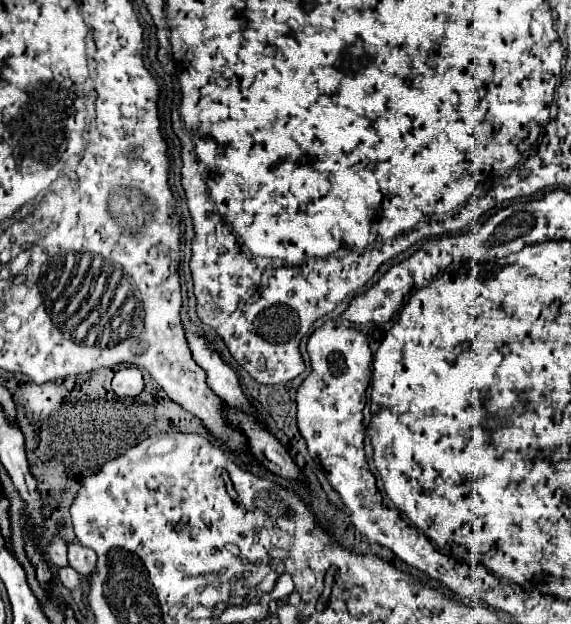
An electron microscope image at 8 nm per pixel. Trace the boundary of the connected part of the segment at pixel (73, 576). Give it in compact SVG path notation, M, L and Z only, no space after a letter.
M64 567L58 571L60 573L60 581L64 583L64 587L68 587L70 591L74 591L80 585L80 575L72 569L72 567Z

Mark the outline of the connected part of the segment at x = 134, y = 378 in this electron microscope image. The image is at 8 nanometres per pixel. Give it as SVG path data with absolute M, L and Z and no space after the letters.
M126 367L116 371L114 379L112 379L112 389L116 395L122 397L136 397L142 393L144 389L144 381L142 381L142 373L138 367Z

